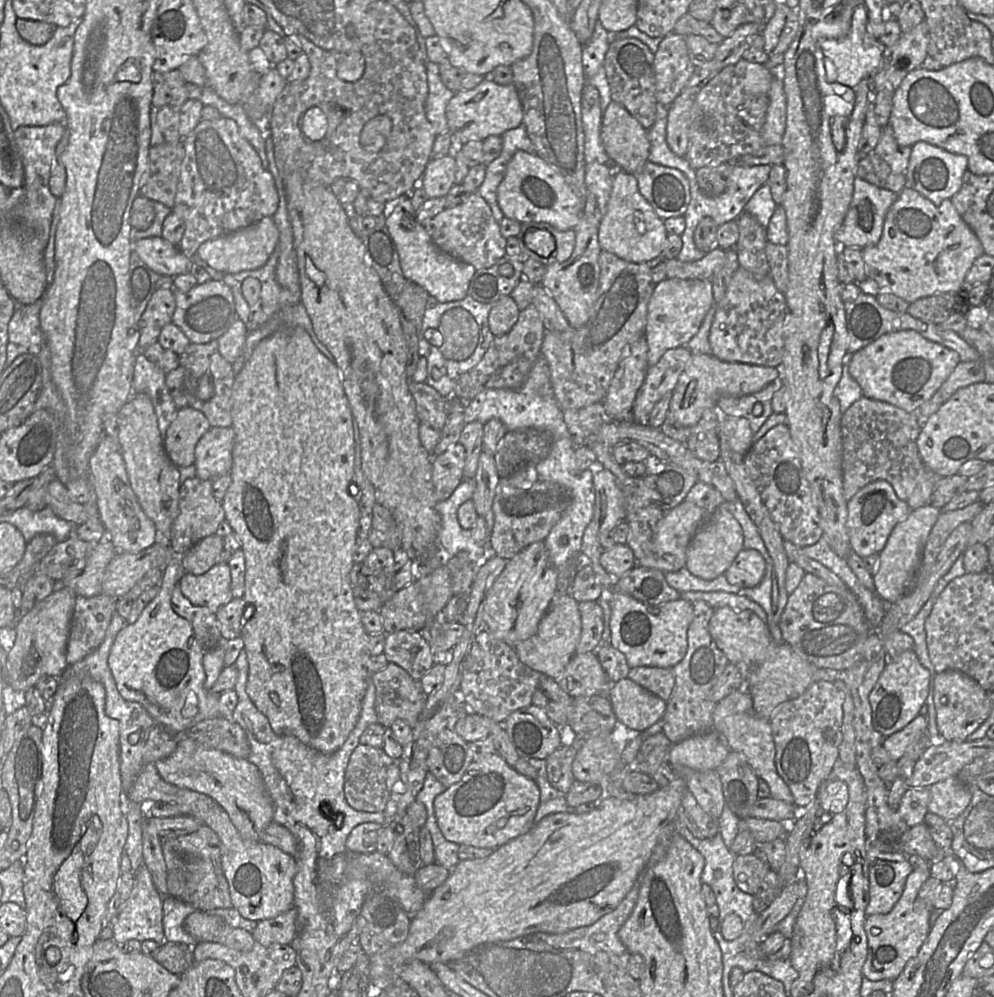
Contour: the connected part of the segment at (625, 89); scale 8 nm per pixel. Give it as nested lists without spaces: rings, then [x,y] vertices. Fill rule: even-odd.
[[[634,37],[613,38],[604,59],[611,99],[623,105],[648,130],[656,119],[654,56],[649,47]]]

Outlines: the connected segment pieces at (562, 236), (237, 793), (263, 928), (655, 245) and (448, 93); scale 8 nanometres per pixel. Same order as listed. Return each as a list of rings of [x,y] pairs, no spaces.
[[[530,222],[528,225],[533,225],[535,228],[546,229],[549,231],[555,238],[556,249],[552,255],[542,257],[536,253],[529,252],[528,248],[524,245],[523,240],[520,240],[521,251],[525,256],[545,265],[554,262],[564,262],[571,256],[576,243],[576,232],[574,229],[560,231],[546,222]]]
[[[184,737],[170,756],[156,761],[154,766],[167,783],[214,799],[230,816],[245,841],[260,841],[260,833],[274,821],[274,804],[266,791],[261,773],[247,759],[204,747],[193,739]]]
[[[291,908],[275,918],[258,921],[253,938],[263,946],[290,944],[296,936],[297,909]]]
[[[625,171],[615,173],[606,213],[599,225],[602,250],[629,262],[645,263],[662,255],[667,234],[663,220],[640,193],[635,175]]]
[[[427,61],[425,66],[428,81],[425,113],[437,135],[439,135],[449,131],[446,118],[446,106],[455,92],[443,84],[440,78],[439,64]]]

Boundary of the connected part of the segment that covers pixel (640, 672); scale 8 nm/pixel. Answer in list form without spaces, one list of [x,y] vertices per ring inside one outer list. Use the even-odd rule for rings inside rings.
[[[635,667],[630,669],[628,679],[633,680],[666,702],[669,700],[675,686],[673,668]]]

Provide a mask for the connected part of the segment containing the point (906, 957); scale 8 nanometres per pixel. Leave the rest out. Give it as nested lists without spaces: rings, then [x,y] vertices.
[[[914,869],[907,877],[903,893],[893,909],[887,914],[869,915],[864,929],[868,939],[868,954],[862,967],[862,975],[869,980],[888,979],[894,981],[906,963],[917,956],[930,929],[930,916],[934,907],[927,907],[918,898],[922,884],[930,877],[930,869]]]

